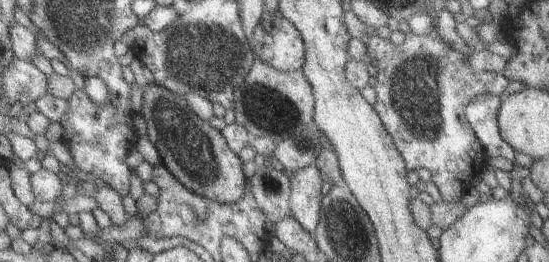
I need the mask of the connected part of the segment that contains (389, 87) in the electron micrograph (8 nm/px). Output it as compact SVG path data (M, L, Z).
M436 26L425 36L408 32L404 37L402 44L393 45L387 37L368 36L365 45L366 55L372 59L370 64L376 67L377 71L370 82L375 91L375 103L371 106L401 155L405 168L412 171L420 167L428 169L430 181L437 187L441 199L446 203L457 203L469 198L472 176L480 173L485 167L486 159L480 142L463 117L465 105L480 94L502 97L509 79L502 73L472 71L466 65L466 55L450 49L440 41Z

